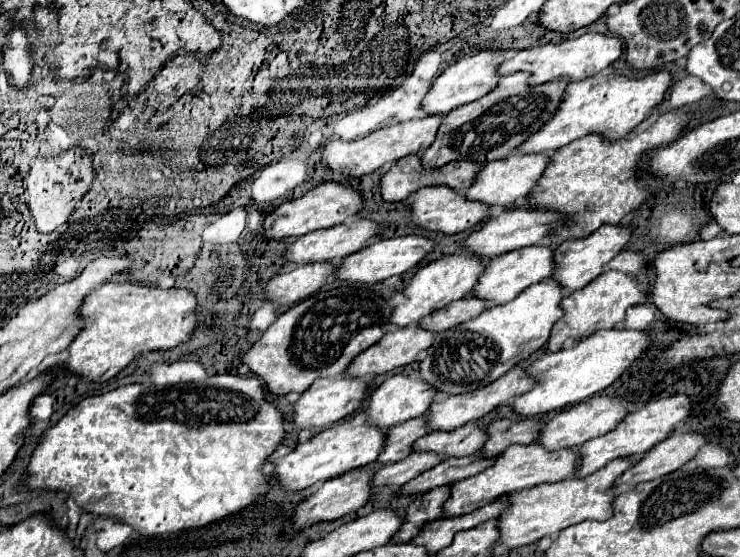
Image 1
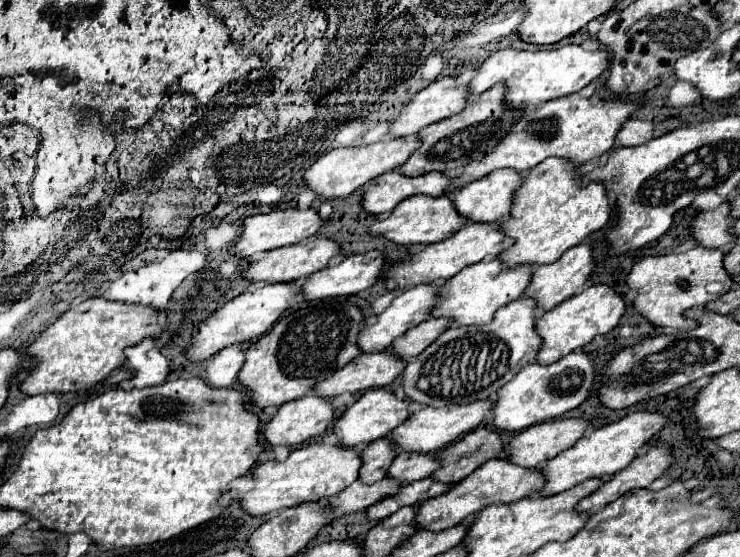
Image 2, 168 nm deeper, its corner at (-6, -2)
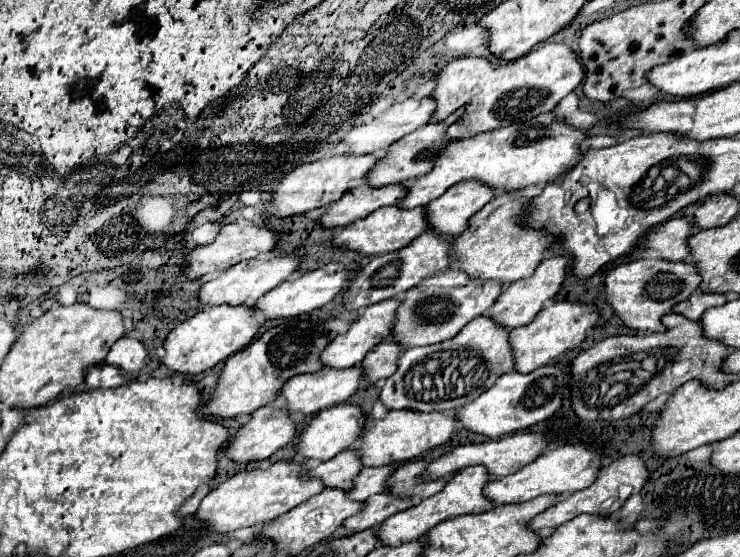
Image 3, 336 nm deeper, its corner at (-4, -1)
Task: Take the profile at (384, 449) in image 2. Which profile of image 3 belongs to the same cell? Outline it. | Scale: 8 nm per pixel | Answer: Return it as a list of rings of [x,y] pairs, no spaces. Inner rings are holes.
[[[345,450],[337,456],[333,456],[327,462],[321,462],[317,468],[309,470],[305,478],[319,478],[327,488],[339,488],[349,490],[351,480],[361,472],[363,464],[355,450]]]

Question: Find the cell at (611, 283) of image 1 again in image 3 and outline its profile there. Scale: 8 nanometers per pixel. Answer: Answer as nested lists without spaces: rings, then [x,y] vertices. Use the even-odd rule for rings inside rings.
[[[555,302],[543,308],[535,320],[527,326],[515,328],[509,332],[511,340],[511,352],[515,354],[515,370],[517,372],[531,372],[539,366],[549,364],[559,354],[579,346],[587,334],[589,328],[593,328],[599,320],[599,314],[593,310],[593,306],[585,304],[573,304],[573,302]]]

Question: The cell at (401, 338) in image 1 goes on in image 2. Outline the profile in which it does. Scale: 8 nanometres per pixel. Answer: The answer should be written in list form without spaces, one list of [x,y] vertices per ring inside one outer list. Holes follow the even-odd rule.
[[[393,349],[383,353],[363,353],[349,361],[329,379],[321,381],[313,391],[323,397],[337,397],[341,393],[357,393],[391,385],[409,361],[397,357]]]

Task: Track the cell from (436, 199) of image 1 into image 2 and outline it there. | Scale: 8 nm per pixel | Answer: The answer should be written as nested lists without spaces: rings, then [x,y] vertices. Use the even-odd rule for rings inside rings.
[[[413,195],[405,201],[401,201],[387,219],[371,225],[369,233],[383,235],[389,241],[399,243],[399,245],[419,245],[419,243],[443,241],[445,237],[449,237],[449,233],[457,233],[457,229],[465,227],[467,223],[469,223],[469,219],[461,217],[461,213],[457,213],[457,209],[449,197]]]

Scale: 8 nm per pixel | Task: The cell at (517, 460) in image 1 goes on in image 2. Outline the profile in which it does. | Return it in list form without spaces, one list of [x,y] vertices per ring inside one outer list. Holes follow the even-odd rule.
[[[489,459],[487,463],[481,465],[481,469],[475,469],[469,477],[459,481],[447,493],[421,503],[419,513],[417,513],[417,523],[419,527],[429,529],[429,531],[443,531],[443,529],[459,525],[463,519],[479,513],[491,503],[511,503],[511,501],[529,497],[537,493],[539,489],[543,489],[543,485],[545,485],[545,477],[541,469],[521,467],[507,459]]]

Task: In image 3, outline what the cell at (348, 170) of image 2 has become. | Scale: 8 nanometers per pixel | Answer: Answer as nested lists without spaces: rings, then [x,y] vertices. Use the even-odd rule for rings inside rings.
[[[345,154],[345,156],[321,158],[317,162],[297,166],[275,188],[273,200],[271,200],[271,204],[273,204],[271,214],[277,216],[277,218],[287,218],[287,216],[303,214],[303,212],[309,212],[309,210],[315,210],[315,208],[321,208],[321,206],[327,206],[327,204],[339,200],[347,192],[349,182],[365,178],[367,172],[375,166],[377,160],[379,158],[375,154],[367,154],[367,156],[351,156],[351,154]]]

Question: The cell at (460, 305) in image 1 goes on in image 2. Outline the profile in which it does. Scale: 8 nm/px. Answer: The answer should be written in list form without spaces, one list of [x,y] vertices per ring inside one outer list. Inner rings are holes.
[[[431,317],[431,319],[423,321],[421,325],[409,329],[401,337],[397,337],[397,341],[393,341],[391,347],[399,357],[411,359],[411,357],[419,355],[423,349],[427,349],[449,327],[453,327],[453,319],[449,319],[449,317]]]

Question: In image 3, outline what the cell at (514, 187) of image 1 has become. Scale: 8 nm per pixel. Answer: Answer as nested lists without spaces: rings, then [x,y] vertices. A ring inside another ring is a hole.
[[[475,180],[455,184],[441,198],[425,206],[429,228],[443,238],[459,236],[459,232],[467,228],[469,218],[479,212],[479,208],[483,208],[493,196],[495,190]]]

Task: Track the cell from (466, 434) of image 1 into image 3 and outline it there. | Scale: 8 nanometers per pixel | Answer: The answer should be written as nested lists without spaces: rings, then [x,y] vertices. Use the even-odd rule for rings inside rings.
[[[381,466],[381,468],[363,468],[359,476],[353,480],[353,488],[347,492],[351,500],[367,500],[373,494],[379,494],[385,490],[385,480],[391,476],[393,466]]]

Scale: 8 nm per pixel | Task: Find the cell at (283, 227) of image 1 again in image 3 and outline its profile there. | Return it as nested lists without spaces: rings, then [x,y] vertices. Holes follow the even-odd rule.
[[[239,222],[239,224],[225,224],[221,228],[221,232],[217,234],[217,238],[211,244],[205,246],[195,246],[191,250],[191,254],[187,256],[187,262],[181,266],[181,272],[189,278],[189,280],[197,280],[201,276],[213,274],[217,270],[227,270],[233,264],[239,264],[241,260],[251,260],[257,258],[261,252],[271,252],[277,244],[277,234],[253,224],[253,222]]]

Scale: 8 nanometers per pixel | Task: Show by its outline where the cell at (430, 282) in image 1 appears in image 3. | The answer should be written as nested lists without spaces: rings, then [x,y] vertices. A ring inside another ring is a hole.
[[[383,300],[383,302],[377,302],[373,306],[367,306],[363,310],[363,314],[359,314],[359,318],[349,326],[347,332],[343,334],[337,334],[329,344],[327,348],[321,352],[319,356],[319,362],[327,368],[337,368],[337,370],[343,370],[343,368],[351,368],[351,366],[359,366],[361,360],[365,358],[365,354],[375,348],[379,342],[387,340],[389,338],[389,330],[391,330],[391,324],[395,322],[395,310],[401,302],[399,300]]]

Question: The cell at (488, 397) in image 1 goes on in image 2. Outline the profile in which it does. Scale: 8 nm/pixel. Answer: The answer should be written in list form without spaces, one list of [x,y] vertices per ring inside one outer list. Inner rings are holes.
[[[483,399],[483,401],[475,401],[475,403],[467,403],[467,405],[445,405],[445,407],[425,405],[419,411],[415,411],[413,417],[409,417],[405,421],[405,425],[399,425],[391,433],[391,439],[403,451],[423,451],[423,453],[439,451],[439,449],[445,449],[447,445],[451,445],[453,441],[461,439],[465,433],[473,431],[491,409],[493,409],[491,399]]]

